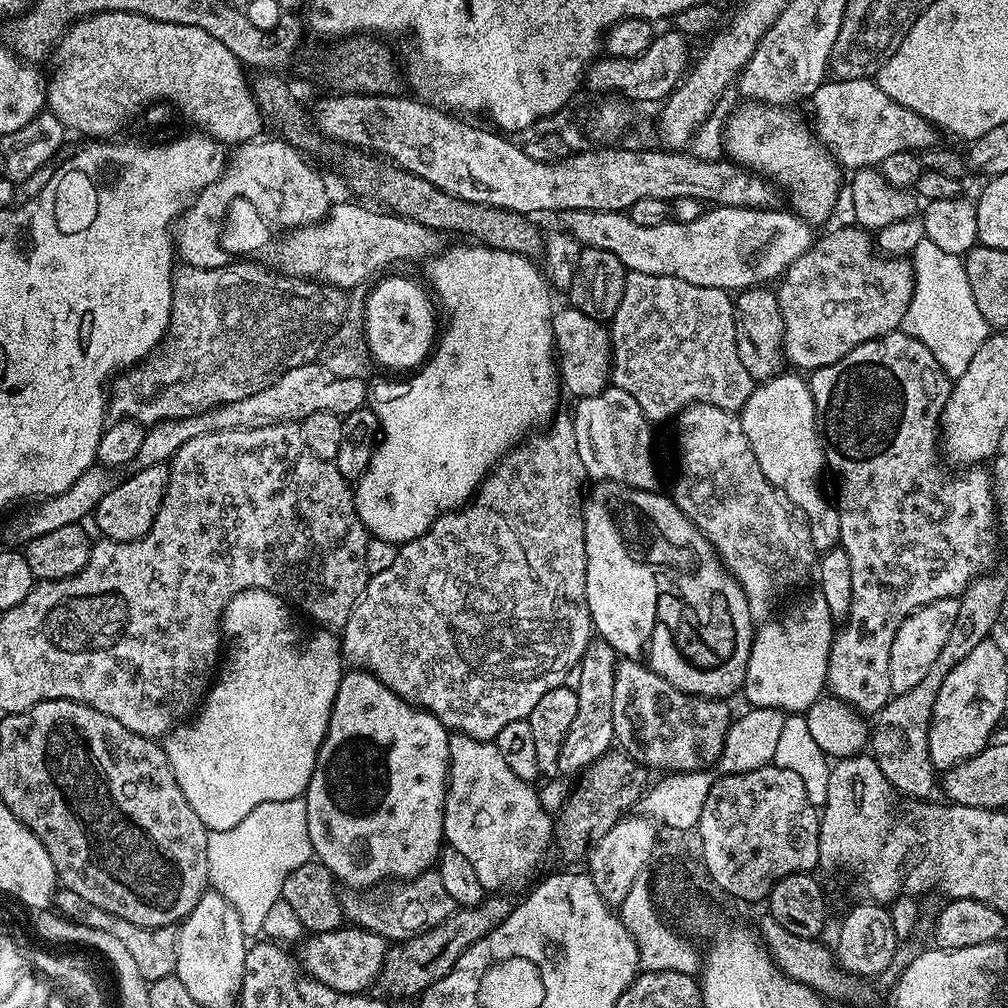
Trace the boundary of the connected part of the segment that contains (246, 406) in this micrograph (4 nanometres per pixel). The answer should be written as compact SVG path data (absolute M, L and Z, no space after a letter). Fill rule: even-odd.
M319 362L294 366L286 370L266 390L258 390L242 402L230 402L197 416L187 416L184 420L161 420L145 431L142 450L138 450L134 461L136 468L168 464L176 451L190 438L198 438L207 432L230 430L231 428L257 428L267 424L286 424L305 420L318 410L335 412L343 418L354 410L365 407L368 399L369 385L358 378L340 378L330 374Z

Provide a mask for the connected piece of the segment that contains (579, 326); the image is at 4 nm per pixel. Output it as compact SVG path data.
M565 306L553 311L551 330L561 387L565 387L575 399L592 397L606 388L611 377L612 360L611 331L607 325L574 307Z

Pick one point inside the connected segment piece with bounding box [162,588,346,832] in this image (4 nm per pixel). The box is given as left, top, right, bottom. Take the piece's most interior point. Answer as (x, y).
(256, 739)

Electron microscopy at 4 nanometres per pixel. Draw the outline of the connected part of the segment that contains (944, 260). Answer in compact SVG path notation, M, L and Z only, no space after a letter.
M924 239L914 246L910 253L910 263L912 265L912 297L910 304L904 314L902 331L908 336L912 336L926 350L930 350L932 364L940 367L939 371L949 378L955 378L966 374L966 366L974 359L974 354L978 354L978 346L987 340L990 335L990 325L986 318L982 318L982 310L978 310L978 302L974 302L974 293L970 291L970 282L966 278L963 259L954 254L946 254L946 250L938 250L934 242Z

